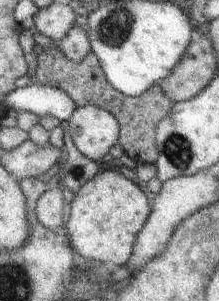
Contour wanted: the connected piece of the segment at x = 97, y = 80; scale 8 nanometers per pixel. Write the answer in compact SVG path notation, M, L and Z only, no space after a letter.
M58 42L49 48L38 49L36 74L33 79L42 85L63 89L74 100L77 107L93 105L112 113L120 124L118 143L121 144L127 156L137 164L155 164L158 157L156 126L159 121L171 114L173 105L158 84L149 87L138 97L125 96L107 80L93 52L80 63L76 63L63 54Z

